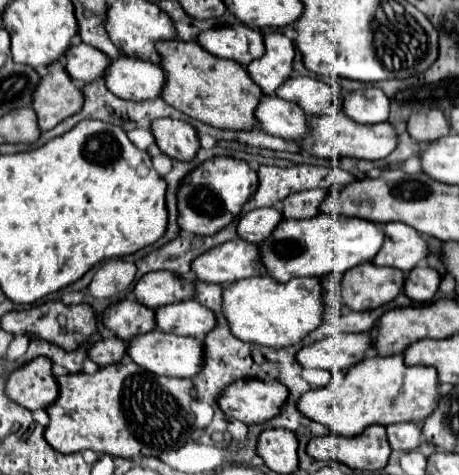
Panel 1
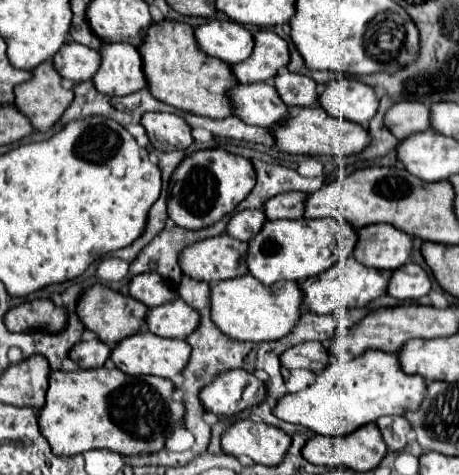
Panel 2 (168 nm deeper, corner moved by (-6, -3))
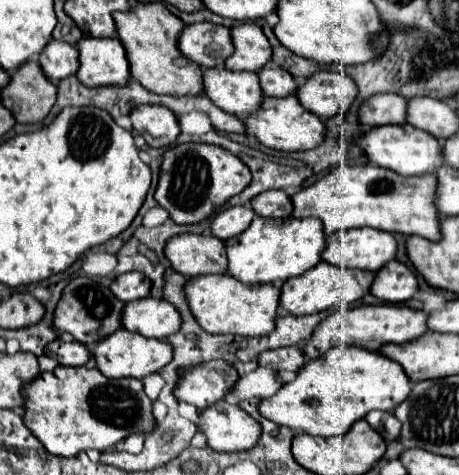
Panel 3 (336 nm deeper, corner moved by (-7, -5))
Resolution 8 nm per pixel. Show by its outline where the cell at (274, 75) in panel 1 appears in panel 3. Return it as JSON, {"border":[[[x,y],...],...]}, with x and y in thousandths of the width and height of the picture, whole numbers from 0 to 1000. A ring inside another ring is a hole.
{"border":[[[527,48],[527,53],[501,57],[501,69],[505,69],[510,107],[492,128],[492,145],[562,149],[588,128],[593,99],[562,53]]]}

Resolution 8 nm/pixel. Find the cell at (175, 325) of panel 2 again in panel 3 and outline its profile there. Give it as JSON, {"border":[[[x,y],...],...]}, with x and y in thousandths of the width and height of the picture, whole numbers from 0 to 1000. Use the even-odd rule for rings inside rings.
{"border":[[[301,629],[270,638],[270,693],[314,709],[362,714],[392,693],[392,663],[379,642],[357,629]]]}

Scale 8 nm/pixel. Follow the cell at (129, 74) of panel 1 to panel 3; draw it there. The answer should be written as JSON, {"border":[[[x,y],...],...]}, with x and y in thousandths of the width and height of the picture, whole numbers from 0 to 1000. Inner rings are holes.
{"border":[[[179,78],[174,91],[166,91],[174,107],[174,145],[166,149],[166,162],[174,175],[187,183],[222,183],[222,179],[275,179],[283,166],[283,145],[279,145],[279,124],[266,91],[248,78]]]}

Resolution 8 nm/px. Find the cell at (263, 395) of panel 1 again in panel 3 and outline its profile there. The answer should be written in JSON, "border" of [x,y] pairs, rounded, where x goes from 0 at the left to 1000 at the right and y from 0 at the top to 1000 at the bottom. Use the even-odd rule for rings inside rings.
{"border":[[[475,756],[405,777],[392,789],[392,806],[383,806],[379,827],[388,844],[405,844],[431,861],[444,861],[488,840],[514,802],[514,777],[497,760]]]}

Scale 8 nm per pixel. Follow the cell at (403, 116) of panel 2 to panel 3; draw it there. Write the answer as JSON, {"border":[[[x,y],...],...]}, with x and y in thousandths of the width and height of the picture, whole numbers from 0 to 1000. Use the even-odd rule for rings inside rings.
{"border":[[[819,196],[780,225],[784,263],[871,263],[885,255],[885,208],[863,196]]]}

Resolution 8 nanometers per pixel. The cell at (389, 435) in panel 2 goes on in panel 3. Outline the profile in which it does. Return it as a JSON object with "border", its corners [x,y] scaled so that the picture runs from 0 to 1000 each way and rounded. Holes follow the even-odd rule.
{"border":[[[810,865],[793,878],[810,903],[819,903],[837,924],[867,924],[871,920],[871,886],[850,865]]]}

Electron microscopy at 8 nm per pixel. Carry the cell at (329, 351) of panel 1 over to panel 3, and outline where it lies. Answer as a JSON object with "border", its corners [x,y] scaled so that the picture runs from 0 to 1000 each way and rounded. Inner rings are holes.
{"border":[[[610,731],[562,747],[562,768],[580,768],[597,781],[649,781],[662,764],[667,756],[649,731]]]}

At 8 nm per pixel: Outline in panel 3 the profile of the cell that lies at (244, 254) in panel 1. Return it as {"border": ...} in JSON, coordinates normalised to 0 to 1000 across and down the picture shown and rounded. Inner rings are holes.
{"border":[[[397,491],[366,507],[357,528],[375,566],[410,587],[449,575],[492,575],[492,520],[484,503],[466,495]]]}

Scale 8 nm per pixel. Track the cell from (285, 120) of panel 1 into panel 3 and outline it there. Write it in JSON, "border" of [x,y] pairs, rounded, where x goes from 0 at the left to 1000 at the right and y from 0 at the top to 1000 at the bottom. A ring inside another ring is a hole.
{"border":[[[453,141],[440,149],[440,196],[519,251],[558,234],[575,208],[558,154]]]}

